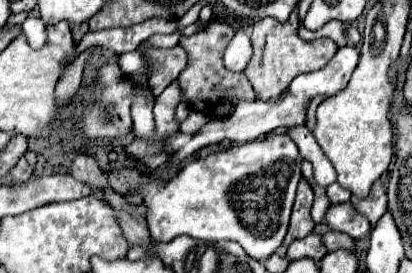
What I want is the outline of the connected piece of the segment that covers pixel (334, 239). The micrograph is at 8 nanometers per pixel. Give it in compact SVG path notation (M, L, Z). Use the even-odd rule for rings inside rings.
M327 231L321 235L323 239L323 245L329 249L329 251L337 251L337 249L355 249L355 241L345 235L345 233L337 233L337 231Z

